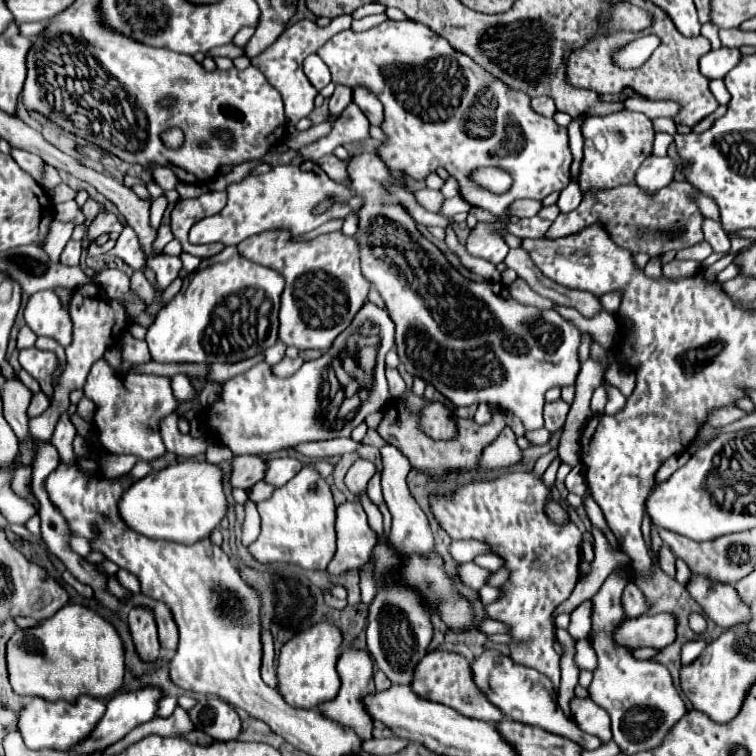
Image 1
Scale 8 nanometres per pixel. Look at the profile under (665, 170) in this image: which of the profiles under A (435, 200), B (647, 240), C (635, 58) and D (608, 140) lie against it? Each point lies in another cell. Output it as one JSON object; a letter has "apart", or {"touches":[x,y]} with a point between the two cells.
{"A":"apart","B":{"touches":[655,190]},"C":"apart","D":{"touches":[638,168]}}

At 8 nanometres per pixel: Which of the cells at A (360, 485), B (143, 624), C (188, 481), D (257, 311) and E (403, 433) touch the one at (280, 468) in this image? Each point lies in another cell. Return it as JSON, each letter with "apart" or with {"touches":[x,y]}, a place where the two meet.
{"A":"apart","B":"apart","C":"apart","D":"apart","E":"apart"}

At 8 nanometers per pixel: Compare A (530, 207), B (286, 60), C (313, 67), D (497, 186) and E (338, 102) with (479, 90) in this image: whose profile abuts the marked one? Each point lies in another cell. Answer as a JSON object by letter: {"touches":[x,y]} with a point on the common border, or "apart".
{"A":{"touches":[520,199]},"B":{"touches":[332,37]},"C":{"touches":[326,65]},"D":{"touches":[491,190]},"E":{"touches":[344,84]}}

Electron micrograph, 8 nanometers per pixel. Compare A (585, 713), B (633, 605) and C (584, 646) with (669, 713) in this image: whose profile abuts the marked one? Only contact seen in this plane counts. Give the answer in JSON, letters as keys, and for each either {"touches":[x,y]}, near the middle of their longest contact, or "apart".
{"A":{"touches":[607,715]},"B":{"touches":[622,604]},"C":{"touches":[595,654]}}

